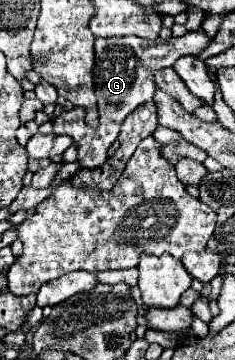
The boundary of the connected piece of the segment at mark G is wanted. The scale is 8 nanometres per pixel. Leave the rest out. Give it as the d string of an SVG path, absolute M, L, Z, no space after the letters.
M204 31L186 33L180 39L172 37L168 41L162 41L162 39L148 41L148 39L138 39L136 35L108 37L108 39L98 37L96 39L96 65L94 65L96 97L98 97L98 111L100 111L98 129L86 127L82 109L64 111L54 121L56 133L72 135L72 139L78 147L76 163L82 169L100 167L108 159L108 147L110 147L110 143L116 141L120 125L126 119L126 115L130 111L134 111L138 105L142 105L142 103L146 103L154 97L154 91L156 91L156 85L154 85L154 79L152 79L154 71L174 65L184 55L198 55L202 49L206 49L208 43L210 43L210 39L206 37Z

